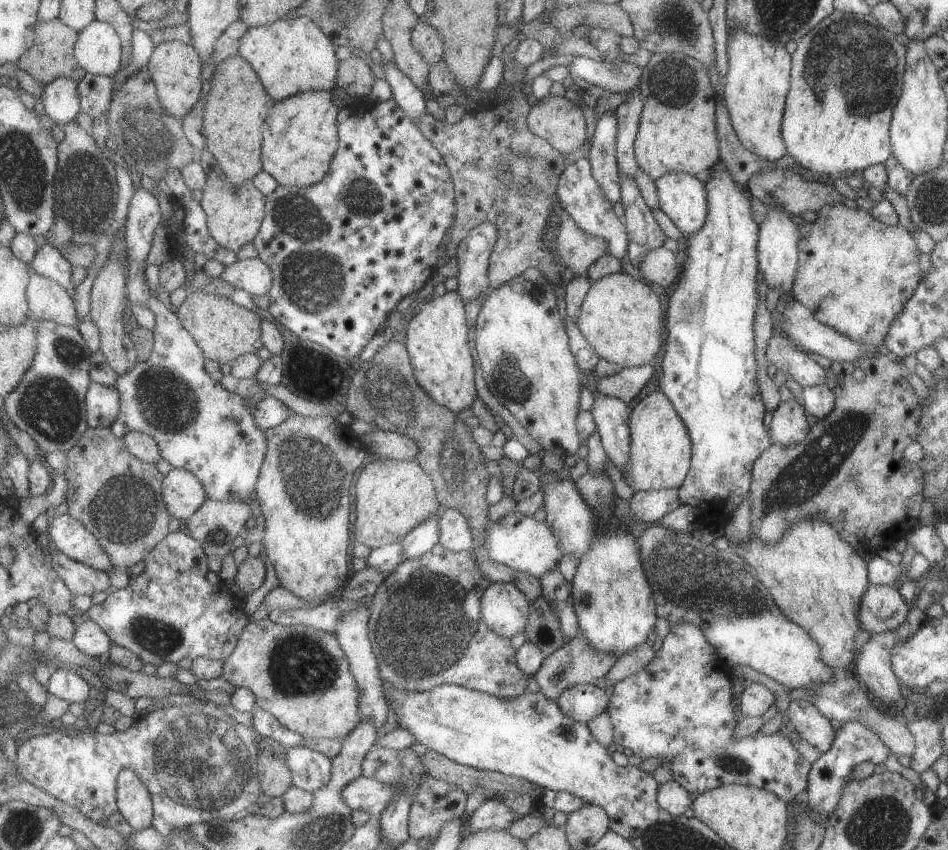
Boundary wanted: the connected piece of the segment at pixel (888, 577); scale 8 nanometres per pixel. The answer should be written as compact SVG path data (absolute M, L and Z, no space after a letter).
M907 545L901 554L902 559L900 563L897 565L891 565L879 557L879 555L875 554L866 562L869 584L892 586L896 578L907 571L911 557L915 552L916 550L911 545Z

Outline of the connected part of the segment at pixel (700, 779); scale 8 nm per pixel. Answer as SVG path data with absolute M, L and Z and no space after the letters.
M691 623L669 625L662 645L655 656L635 674L613 684L609 691L608 715L613 729L613 740L618 747L631 750L643 759L658 759L669 768L672 780L688 793L701 794L709 789L730 784L749 785L767 789L789 803L796 794L806 790L810 763L778 732L755 738L755 752L733 752L735 748L733 707L731 707L732 677L723 670L721 660L707 642L705 635Z

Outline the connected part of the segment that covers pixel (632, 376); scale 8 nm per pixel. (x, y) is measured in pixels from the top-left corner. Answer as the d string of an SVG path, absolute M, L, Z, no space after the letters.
M647 365L640 367L623 367L617 374L597 377L595 372L596 390L602 395L622 400L627 404L633 400L653 374L653 369Z

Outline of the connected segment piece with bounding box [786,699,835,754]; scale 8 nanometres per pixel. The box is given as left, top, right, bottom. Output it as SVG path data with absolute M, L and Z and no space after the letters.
M802 700L789 702L786 716L798 736L818 750L820 754L827 752L834 739L834 729L829 719L822 715L815 705Z

